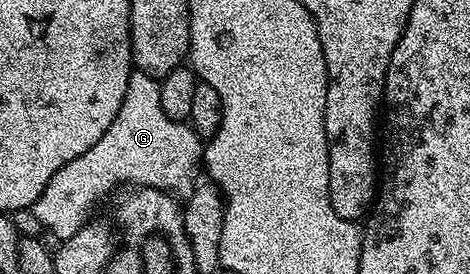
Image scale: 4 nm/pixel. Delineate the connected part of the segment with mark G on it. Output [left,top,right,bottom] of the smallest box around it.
[31,70,203,241]

